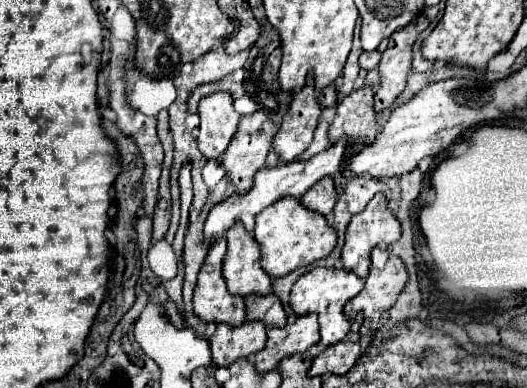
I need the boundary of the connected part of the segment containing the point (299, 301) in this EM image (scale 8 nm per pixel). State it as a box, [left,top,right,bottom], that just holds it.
[289,268,363,346]

